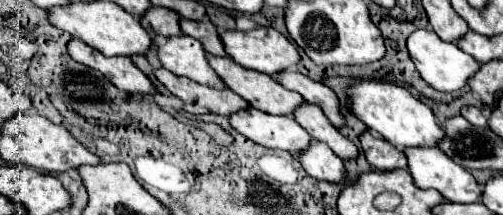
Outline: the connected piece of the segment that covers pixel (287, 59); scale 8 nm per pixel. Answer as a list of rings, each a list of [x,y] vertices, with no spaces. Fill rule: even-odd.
[[[257,27],[253,31],[223,31],[221,41],[225,45],[225,53],[235,63],[243,65],[245,69],[255,69],[255,71],[261,71],[267,75],[275,75],[275,73],[287,69],[289,65],[299,63],[299,53],[297,53],[295,45],[273,27]]]

